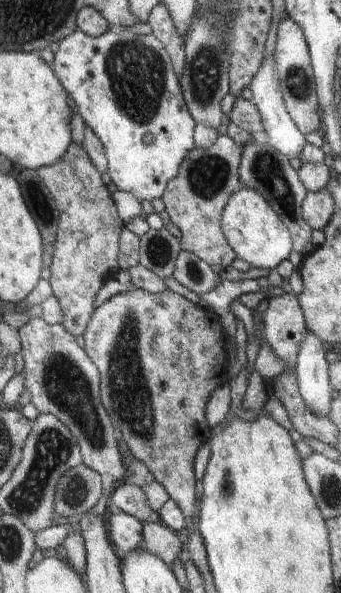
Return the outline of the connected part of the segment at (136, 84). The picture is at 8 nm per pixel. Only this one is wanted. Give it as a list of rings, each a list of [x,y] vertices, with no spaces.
[[[115,28],[93,38],[78,29],[59,42],[51,68],[67,92],[70,103],[86,126],[95,132],[103,144],[108,161],[106,175],[111,188],[133,194],[137,200],[162,198],[167,184],[179,174],[181,162],[194,148],[195,120],[189,114],[172,62],[163,44],[155,36]]]

